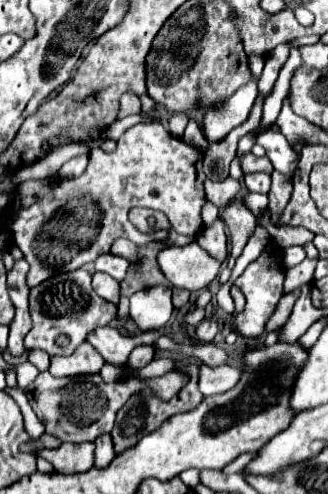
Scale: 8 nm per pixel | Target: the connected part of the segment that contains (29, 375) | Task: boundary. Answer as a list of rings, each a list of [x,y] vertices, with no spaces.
[[[25,362],[25,364],[19,364],[17,366],[17,382],[19,382],[19,388],[27,388],[35,378],[37,378],[39,370],[31,364],[31,362]]]

